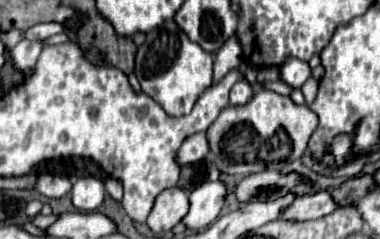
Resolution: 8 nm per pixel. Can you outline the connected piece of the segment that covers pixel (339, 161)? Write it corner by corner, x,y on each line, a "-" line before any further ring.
339,135
339,137
333,139
329,151
335,155
335,165
337,167
341,167
349,159
349,155
353,153
351,147
353,147
353,135

